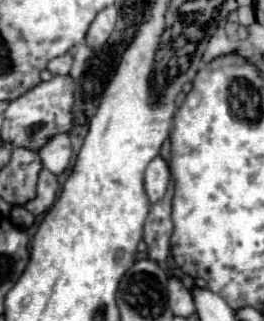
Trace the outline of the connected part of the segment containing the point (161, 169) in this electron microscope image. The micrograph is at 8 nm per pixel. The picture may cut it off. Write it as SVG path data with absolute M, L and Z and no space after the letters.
M156 156L148 164L146 174L144 174L144 190L148 194L150 204L158 202L158 198L162 198L166 188L168 188L168 166L160 156Z

